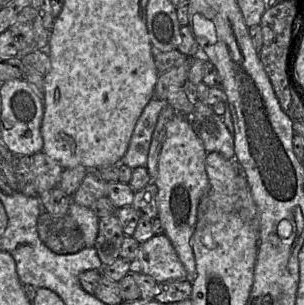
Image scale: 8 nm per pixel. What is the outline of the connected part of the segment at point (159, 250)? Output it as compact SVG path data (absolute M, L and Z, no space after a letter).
M164 234L154 235L140 244L134 267L151 276L157 283L185 280L187 272L171 241Z

